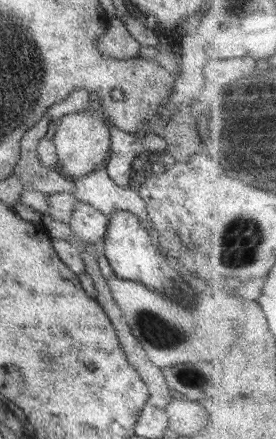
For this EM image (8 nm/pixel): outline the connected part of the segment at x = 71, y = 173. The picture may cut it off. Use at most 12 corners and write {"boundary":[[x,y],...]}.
{"boundary":[[103,104],[71,113],[51,138],[69,179],[104,166],[111,152]]}

